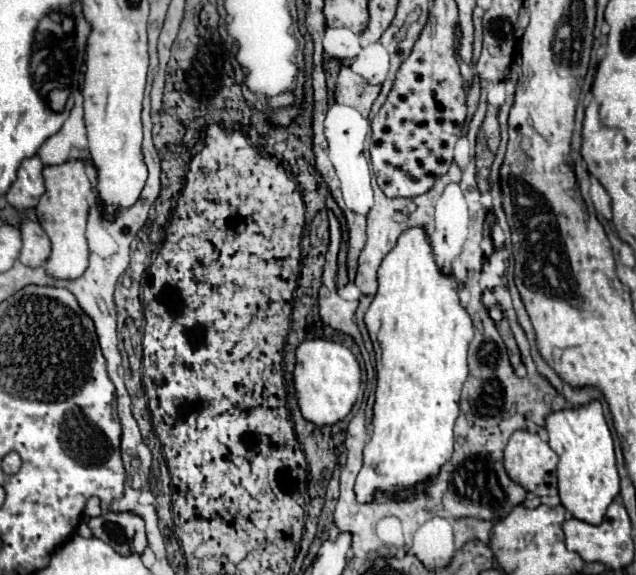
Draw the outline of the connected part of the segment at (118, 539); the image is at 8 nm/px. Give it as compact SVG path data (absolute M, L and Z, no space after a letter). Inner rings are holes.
M108 510L96 518L88 518L88 526L96 538L108 542L120 554L142 554L148 544L144 520L134 512Z

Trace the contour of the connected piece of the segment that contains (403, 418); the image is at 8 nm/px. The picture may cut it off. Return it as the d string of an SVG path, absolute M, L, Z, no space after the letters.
M418 226L400 234L396 246L384 256L378 268L378 292L364 316L376 352L378 388L372 418L374 432L364 448L364 466L356 478L356 498L360 502L370 502L374 490L398 490L400 496L410 496L416 482L434 478L440 466L452 456L452 428L460 412L460 390L468 376L466 354L474 336L470 314L460 304L458 292L454 274L442 272L426 230Z

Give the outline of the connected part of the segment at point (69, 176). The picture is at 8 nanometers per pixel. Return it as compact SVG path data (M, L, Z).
M68 160L58 166L46 166L44 182L46 182L46 192L36 206L36 216L44 232L52 240L52 254L48 258L46 270L54 278L66 278L66 280L78 278L88 268L88 244L84 238L84 230L92 200L90 198L92 184L86 176L86 166L82 160Z

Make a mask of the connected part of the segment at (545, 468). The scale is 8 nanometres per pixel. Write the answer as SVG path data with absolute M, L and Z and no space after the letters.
M518 430L512 434L512 438L506 444L504 450L506 472L514 482L524 486L528 492L534 492L538 496L556 496L558 494L556 464L558 464L558 454L538 434L532 434L528 430Z

